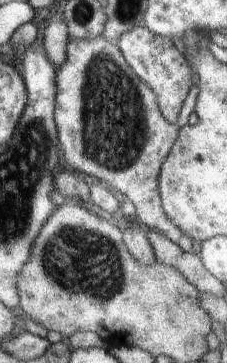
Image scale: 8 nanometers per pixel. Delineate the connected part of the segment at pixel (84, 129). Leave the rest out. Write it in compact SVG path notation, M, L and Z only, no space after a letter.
M102 35L95 39L72 40L69 37L67 61L56 68L56 104L54 111L61 157L67 168L83 171L104 181L116 193L122 193L136 206L135 215L143 227L162 231L183 251L192 252L191 238L164 214L158 177L164 159L170 154L179 135L179 127L170 124L159 111L155 94L132 72L119 48Z

